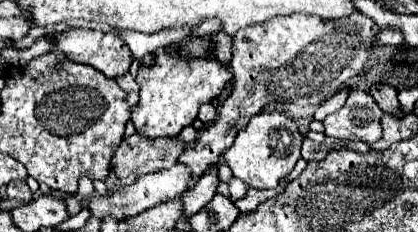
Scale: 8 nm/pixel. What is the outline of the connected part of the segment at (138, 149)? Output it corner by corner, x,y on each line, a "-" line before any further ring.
139,132
123,138
111,158
111,170
123,186
133,184
143,174
153,174
163,168
171,168
175,158
185,150
179,138
149,140

